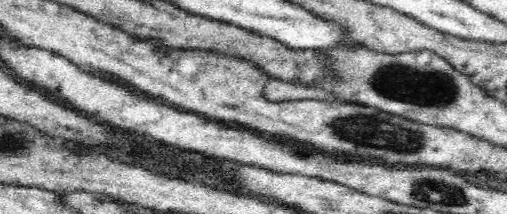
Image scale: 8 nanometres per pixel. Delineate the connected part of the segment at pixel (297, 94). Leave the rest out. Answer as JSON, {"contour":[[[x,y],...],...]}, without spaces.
{"contour":[[[269,79],[263,87],[262,95],[270,101],[297,100],[315,98],[325,102],[337,99],[335,93],[325,89],[307,88],[301,84],[282,82],[282,80]]]}

